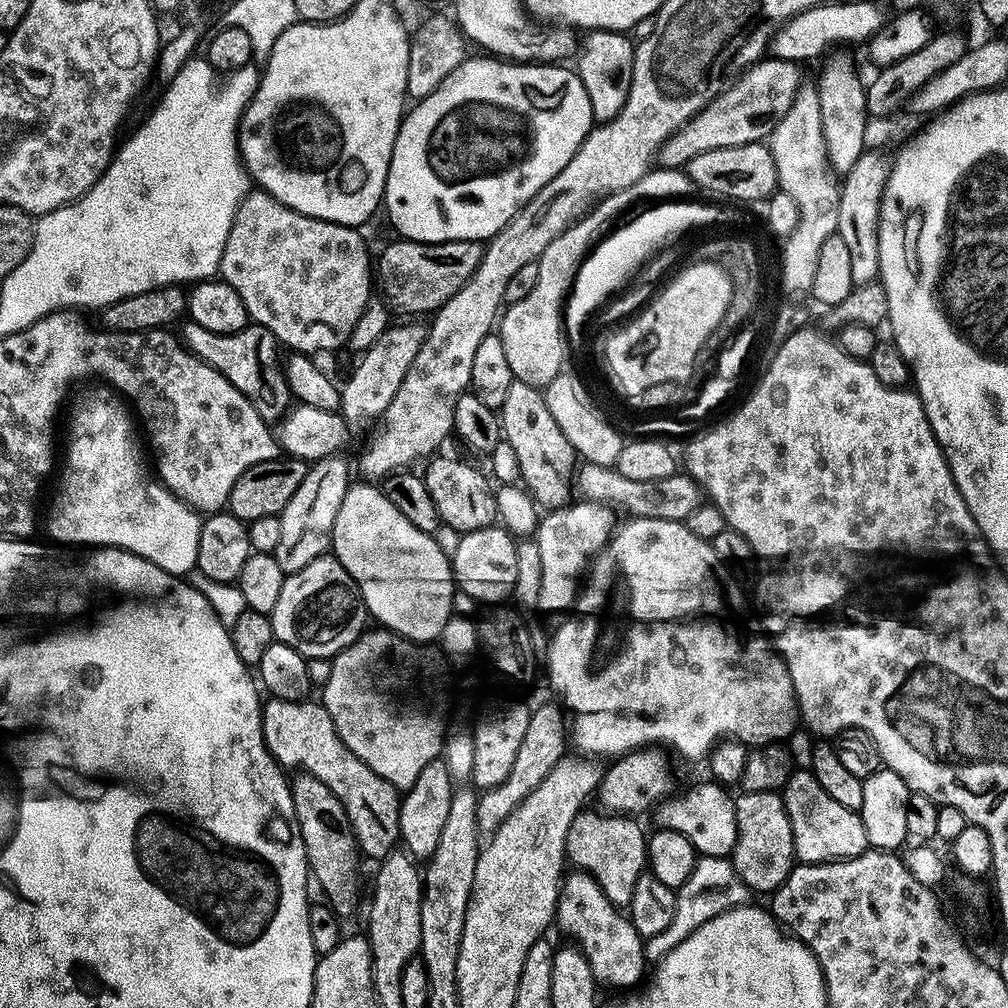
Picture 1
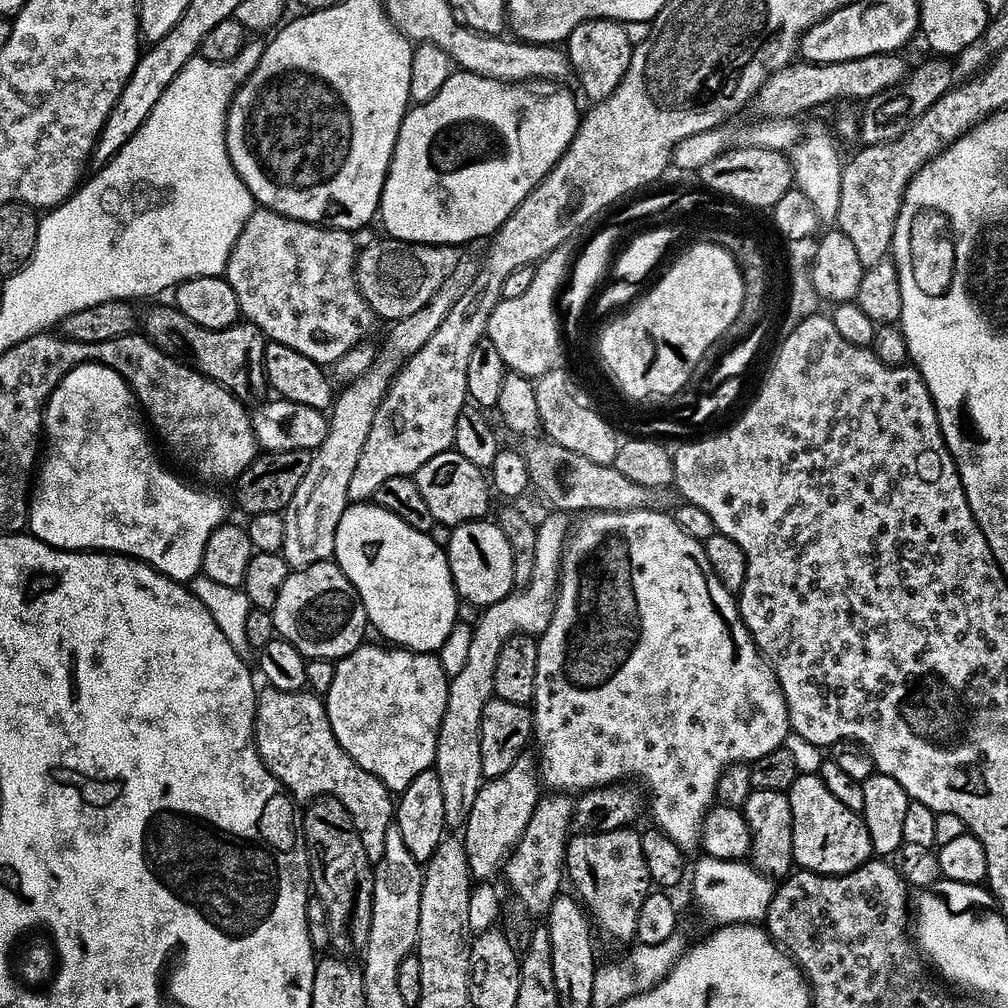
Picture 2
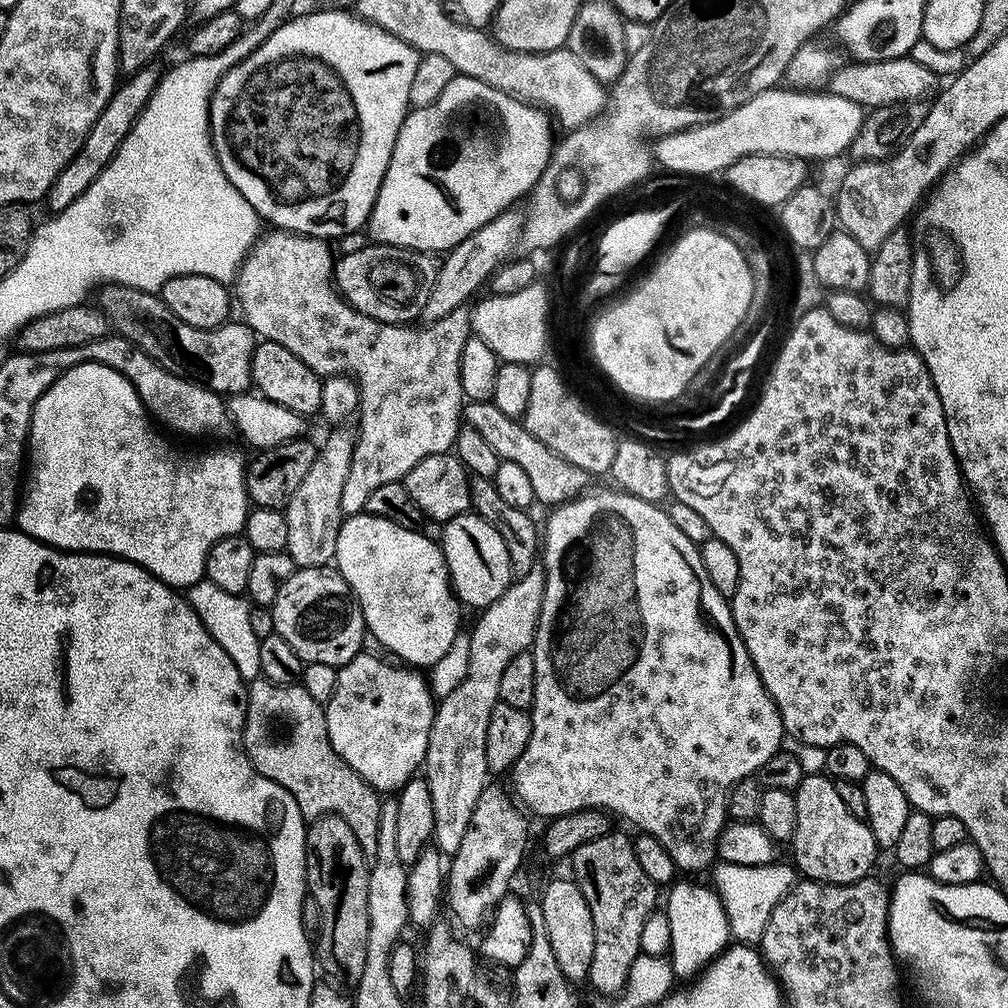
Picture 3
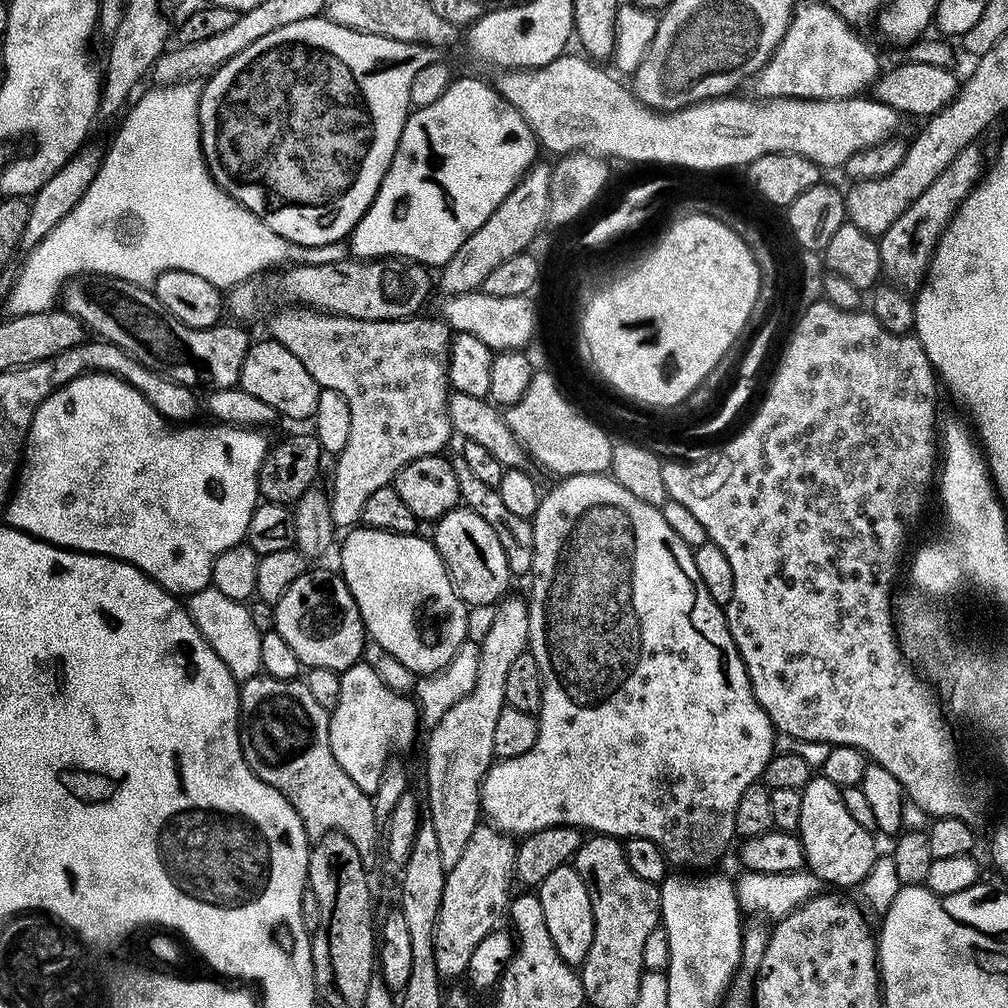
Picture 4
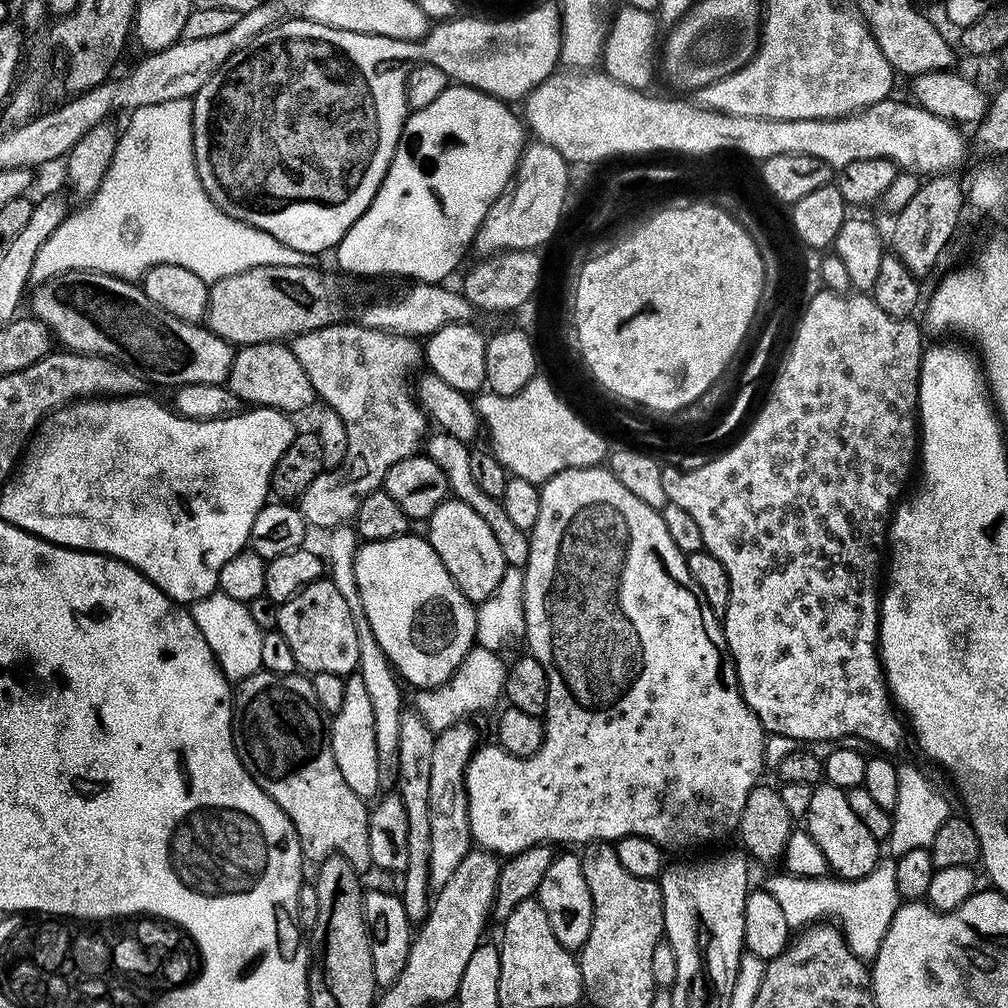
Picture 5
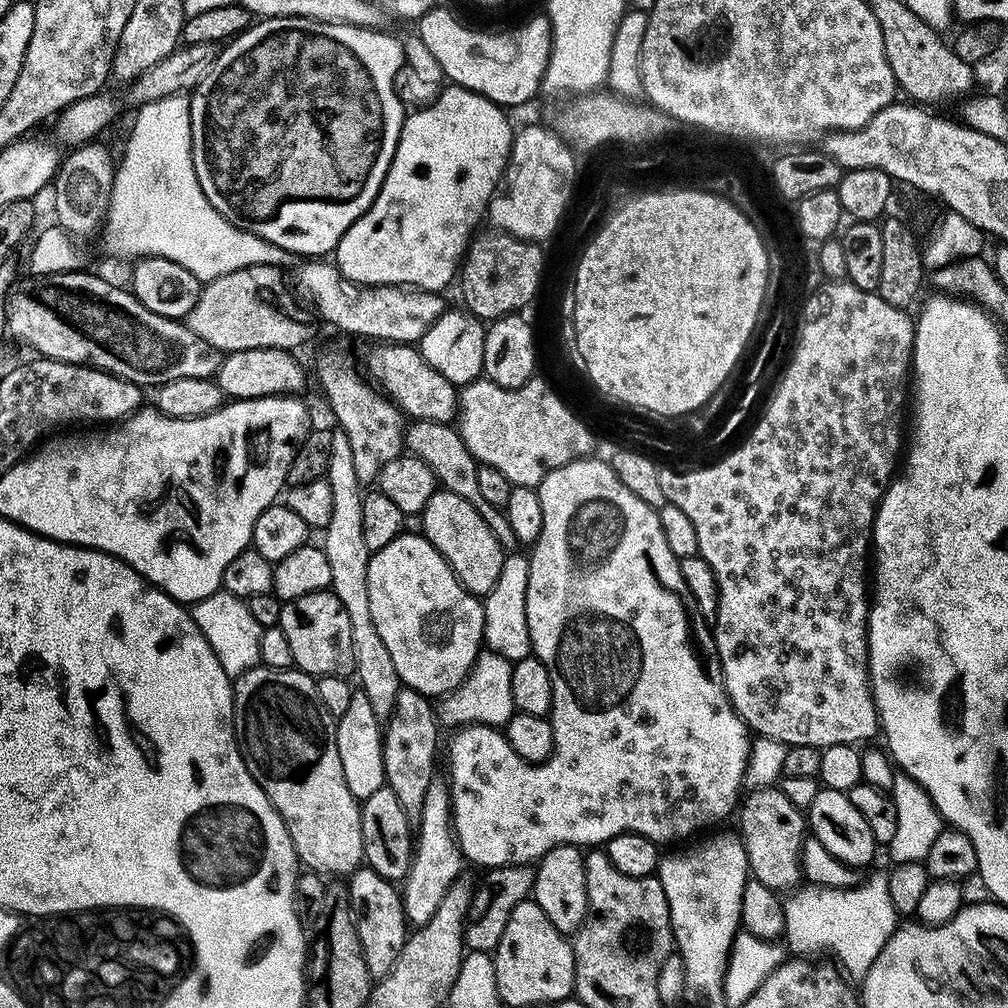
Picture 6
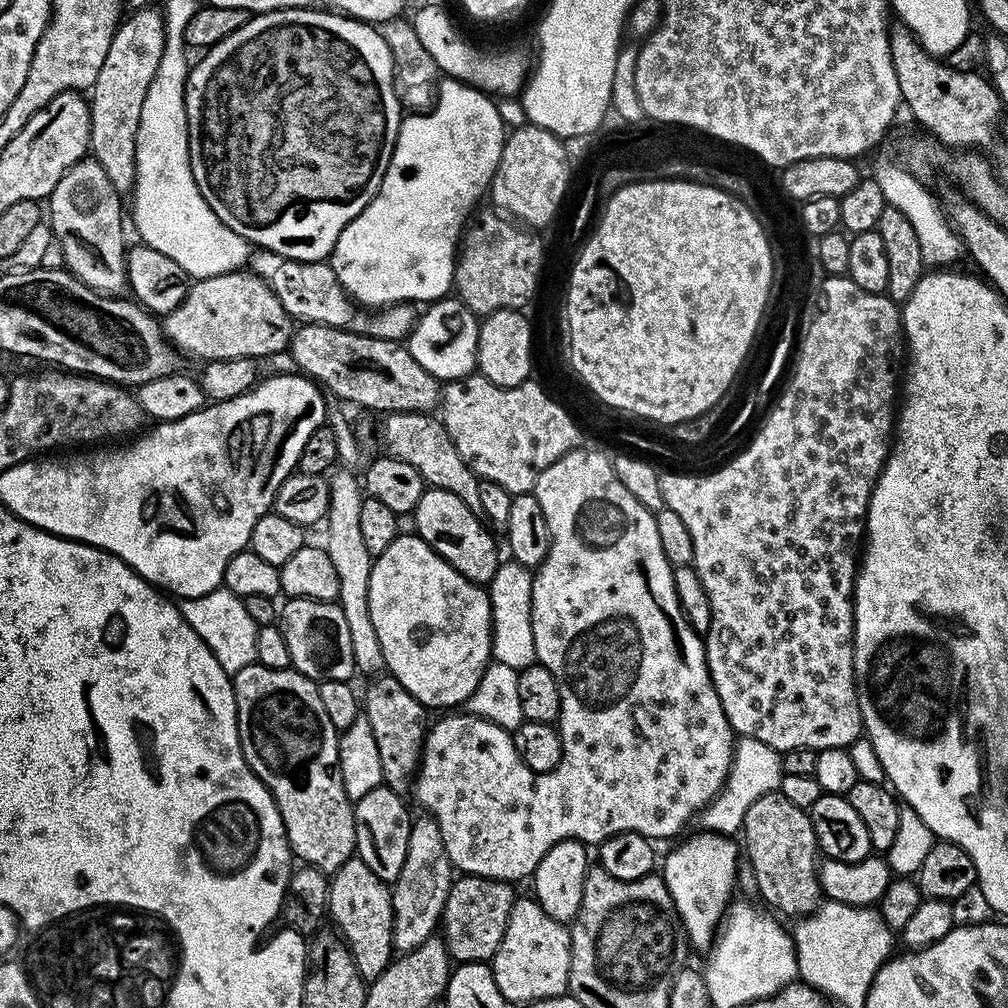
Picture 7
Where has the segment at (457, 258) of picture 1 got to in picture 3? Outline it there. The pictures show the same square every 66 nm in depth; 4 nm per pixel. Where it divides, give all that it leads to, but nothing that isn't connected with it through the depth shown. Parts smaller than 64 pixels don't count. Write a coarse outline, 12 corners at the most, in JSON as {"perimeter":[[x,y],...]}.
{"perimeter":[[368,242],[334,266],[347,304],[383,324],[423,313],[431,252]]}

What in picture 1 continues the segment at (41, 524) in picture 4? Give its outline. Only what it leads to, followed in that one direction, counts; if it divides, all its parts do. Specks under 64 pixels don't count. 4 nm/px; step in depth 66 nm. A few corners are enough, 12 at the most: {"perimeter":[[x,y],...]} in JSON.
{"perimeter":[[71,397],[49,538],[187,577],[201,513],[160,483],[129,405]]}

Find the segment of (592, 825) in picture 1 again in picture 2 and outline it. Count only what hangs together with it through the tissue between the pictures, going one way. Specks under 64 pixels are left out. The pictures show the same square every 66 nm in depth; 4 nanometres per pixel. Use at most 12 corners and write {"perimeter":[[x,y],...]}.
{"perimeter":[[576,832],[575,895],[612,940],[631,941],[653,887],[640,832]]}

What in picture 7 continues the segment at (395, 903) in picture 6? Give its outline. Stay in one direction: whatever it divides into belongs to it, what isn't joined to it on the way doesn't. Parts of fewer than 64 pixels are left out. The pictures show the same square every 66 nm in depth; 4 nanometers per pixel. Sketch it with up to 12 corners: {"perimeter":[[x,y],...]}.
{"perimeter":[[366,862],[331,873],[328,916],[360,977],[394,960],[391,887]]}

